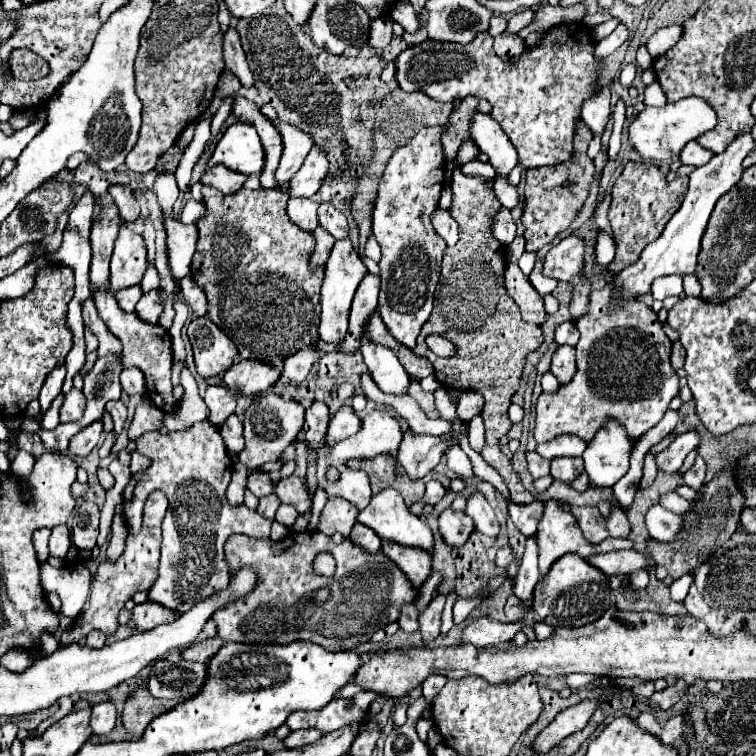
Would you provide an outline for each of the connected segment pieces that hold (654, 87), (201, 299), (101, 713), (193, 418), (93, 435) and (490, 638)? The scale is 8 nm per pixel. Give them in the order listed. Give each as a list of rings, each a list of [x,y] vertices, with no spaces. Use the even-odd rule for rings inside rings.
[[[653,81],[651,85],[647,85],[645,89],[645,101],[643,101],[647,107],[651,105],[665,105],[667,103],[667,97],[659,85],[659,81]]]
[[[185,275],[179,283],[181,293],[185,297],[185,305],[191,309],[193,317],[202,317],[207,315],[208,301],[205,292],[197,287],[197,283],[193,281],[191,275]]]
[[[103,701],[103,703],[93,705],[93,715],[91,715],[93,733],[107,735],[109,731],[113,731],[117,717],[119,717],[119,711],[111,701]]]
[[[187,367],[181,373],[181,385],[185,387],[185,399],[179,403],[175,413],[165,415],[165,427],[169,431],[191,427],[197,421],[209,421],[209,413],[207,413],[209,409],[203,403],[203,399],[199,397],[197,383],[195,383],[195,379],[193,379],[193,375],[189,373]]]
[[[101,419],[95,421],[95,423],[91,423],[91,425],[87,425],[77,435],[71,437],[71,441],[69,441],[69,453],[71,455],[79,455],[79,457],[89,455],[89,451],[99,443],[101,433],[103,433],[103,421]]]
[[[483,615],[477,621],[473,621],[469,627],[465,627],[461,643],[473,643],[477,647],[489,647],[489,643],[497,645],[501,641],[511,641],[521,631],[521,627],[523,627],[521,621],[499,623],[487,615]]]

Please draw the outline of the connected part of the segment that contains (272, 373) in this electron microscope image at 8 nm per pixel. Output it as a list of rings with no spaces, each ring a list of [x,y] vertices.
[[[245,359],[235,363],[231,369],[227,369],[223,381],[229,389],[243,391],[245,395],[259,395],[265,393],[269,387],[273,387],[279,375],[281,371],[277,367]]]

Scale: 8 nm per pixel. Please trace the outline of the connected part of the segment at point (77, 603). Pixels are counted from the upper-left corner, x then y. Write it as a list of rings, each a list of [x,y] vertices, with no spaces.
[[[83,561],[67,563],[61,569],[51,567],[49,563],[41,565],[41,585],[47,593],[57,593],[61,599],[61,613],[69,619],[75,619],[87,597],[91,587],[91,571]]]

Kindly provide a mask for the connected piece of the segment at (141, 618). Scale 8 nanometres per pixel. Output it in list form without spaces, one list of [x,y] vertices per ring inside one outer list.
[[[145,601],[141,605],[135,605],[133,609],[133,623],[139,631],[149,631],[149,629],[155,629],[157,625],[163,625],[163,623],[171,623],[173,619],[177,617],[175,611],[159,605],[159,603],[151,603],[151,601]]]

